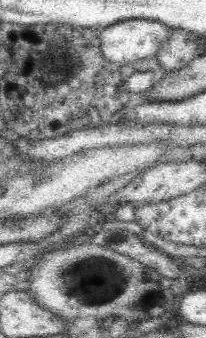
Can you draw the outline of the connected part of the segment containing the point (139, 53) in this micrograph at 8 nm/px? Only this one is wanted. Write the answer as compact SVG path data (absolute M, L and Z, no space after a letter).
M130 19L100 30L100 50L111 63L136 68L151 65L159 46L168 38L169 27L161 22Z

